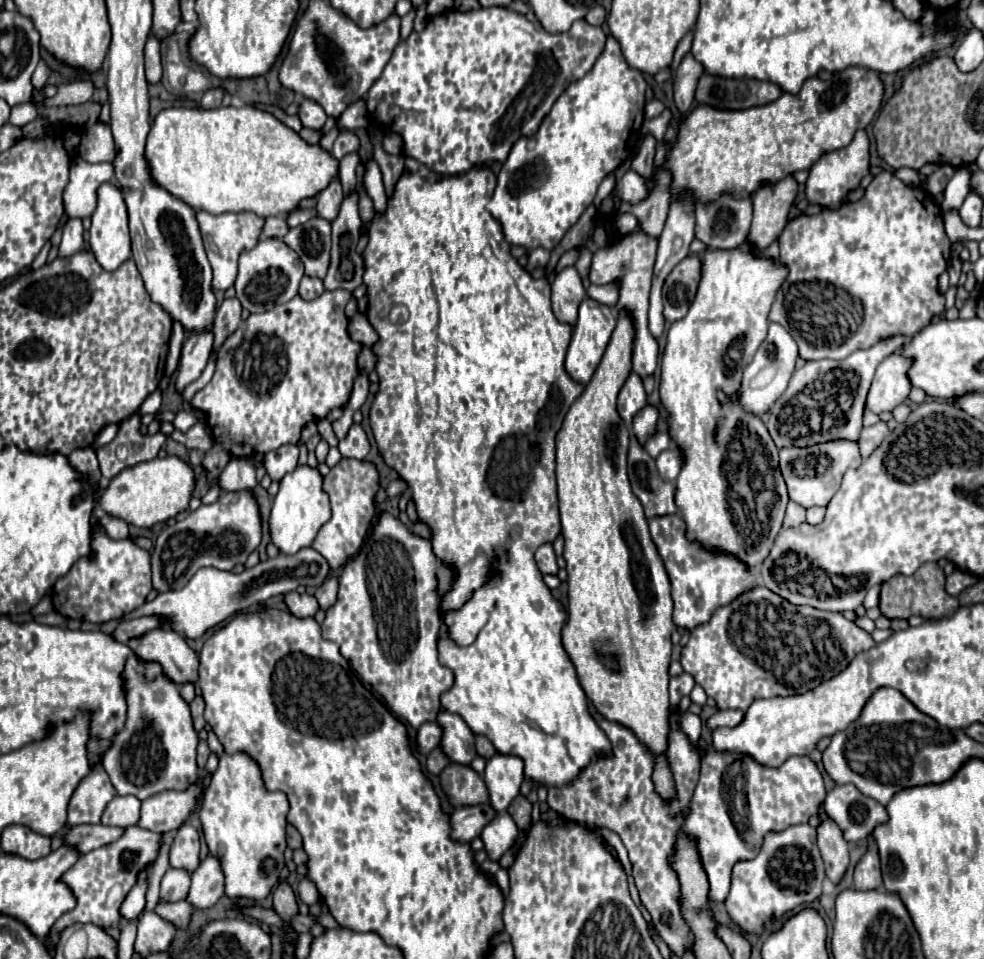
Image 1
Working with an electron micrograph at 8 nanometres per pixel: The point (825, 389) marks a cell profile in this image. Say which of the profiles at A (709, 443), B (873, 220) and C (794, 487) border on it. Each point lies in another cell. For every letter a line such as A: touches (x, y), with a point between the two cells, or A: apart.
A: touches (771, 437)
B: touches (861, 349)
C: touches (818, 443)

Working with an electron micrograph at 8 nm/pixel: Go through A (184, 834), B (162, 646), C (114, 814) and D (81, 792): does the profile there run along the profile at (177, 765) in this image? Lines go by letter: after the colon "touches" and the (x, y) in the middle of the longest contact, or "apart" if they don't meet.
A: apart
B: touches (171, 679)
C: touches (130, 794)
D: touches (109, 779)

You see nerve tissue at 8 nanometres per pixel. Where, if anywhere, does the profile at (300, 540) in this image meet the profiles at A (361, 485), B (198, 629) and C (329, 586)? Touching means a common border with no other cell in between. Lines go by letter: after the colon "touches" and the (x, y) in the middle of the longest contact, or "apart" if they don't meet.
A: touches (330, 509)
B: touches (295, 552)
C: apart

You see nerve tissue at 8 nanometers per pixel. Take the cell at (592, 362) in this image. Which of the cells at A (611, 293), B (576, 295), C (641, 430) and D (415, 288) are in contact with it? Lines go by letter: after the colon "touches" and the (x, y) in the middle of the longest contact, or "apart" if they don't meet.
A: touches (599, 302)
B: touches (578, 310)
C: apart
D: touches (564, 360)

